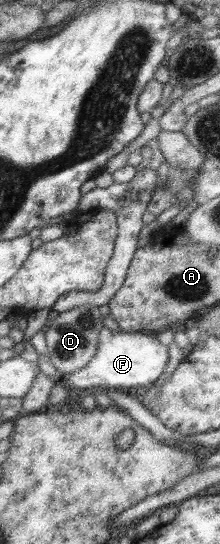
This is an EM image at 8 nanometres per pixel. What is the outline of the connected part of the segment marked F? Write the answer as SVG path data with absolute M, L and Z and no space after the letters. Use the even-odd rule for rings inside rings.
M103 326L98 333L97 350L81 369L62 378L74 396L84 393L89 387L137 387L143 391L163 373L167 365L167 346L163 345L152 333L113 331Z

